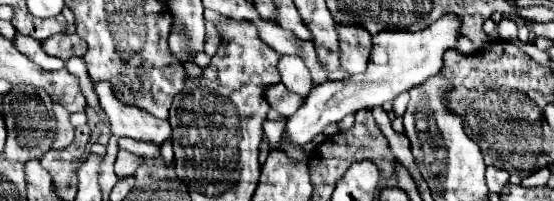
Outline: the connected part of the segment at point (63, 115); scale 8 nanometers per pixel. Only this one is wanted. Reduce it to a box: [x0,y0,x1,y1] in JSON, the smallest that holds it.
[53,105,75,149]

